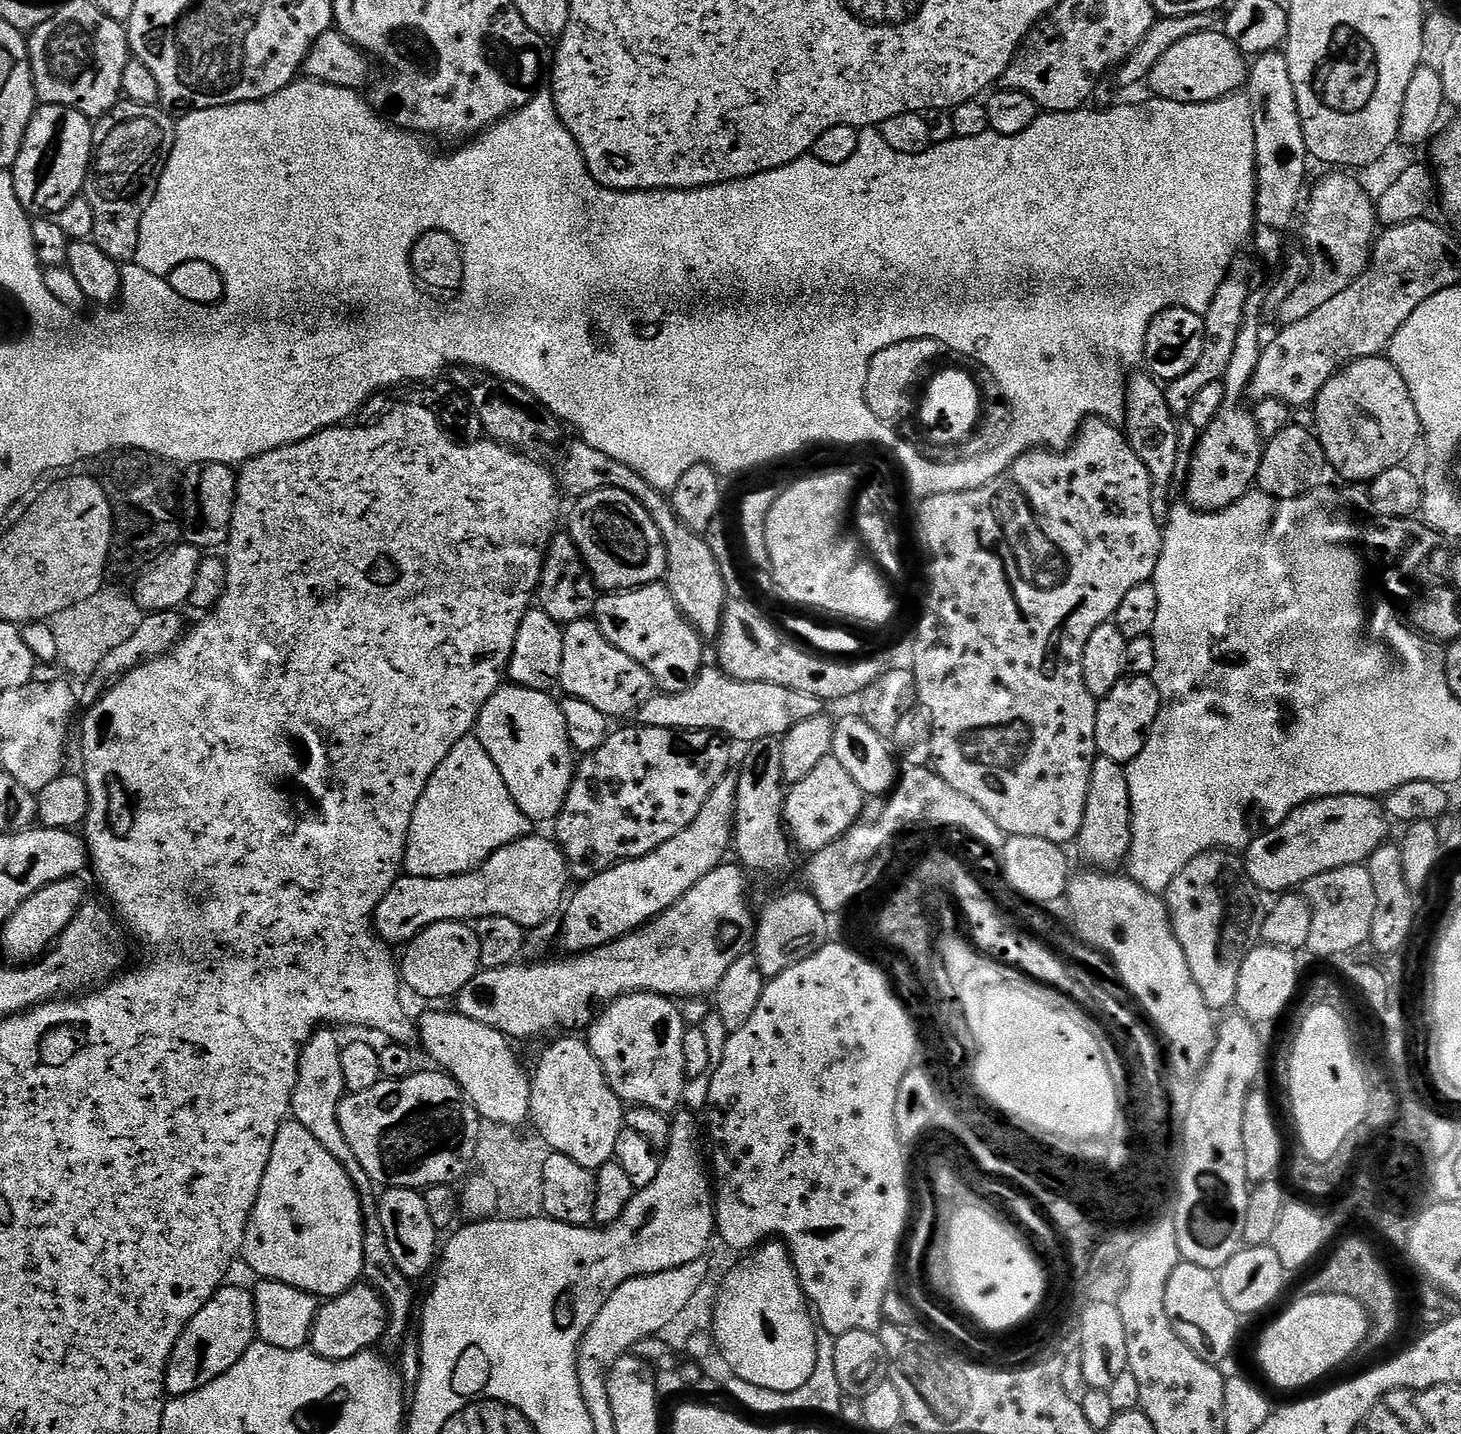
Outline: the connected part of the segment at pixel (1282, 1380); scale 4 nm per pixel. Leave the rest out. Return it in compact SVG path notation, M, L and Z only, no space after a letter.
M1307 1294L1301 1295L1301 1300L1296 1300L1268 1329L1264 1332L1264 1341L1260 1344L1260 1349L1257 1350L1256 1356L1260 1359L1260 1368L1264 1371L1264 1376L1273 1384L1276 1388L1308 1388L1311 1386L1315 1380L1320 1380L1323 1378L1327 1372L1332 1372L1335 1370L1339 1364L1344 1364L1356 1351L1359 1350L1360 1344L1362 1345L1367 1341L1368 1329L1370 1327L1370 1321L1368 1319L1368 1311L1362 1307L1362 1305L1356 1301L1354 1298L1346 1298L1345 1296L1339 1296L1338 1294L1322 1294L1321 1296L1310 1296Z

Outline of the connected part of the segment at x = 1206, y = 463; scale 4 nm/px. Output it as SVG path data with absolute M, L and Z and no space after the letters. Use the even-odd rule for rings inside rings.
M1253 291L1246 302L1246 310L1244 311L1244 317L1242 318L1242 330L1238 330L1238 343L1234 345L1234 354L1230 358L1230 366L1226 366L1226 374L1222 381L1224 386L1224 401L1218 410L1218 414L1214 418L1214 422L1210 422L1210 426L1199 433L1200 441L1197 442L1196 449L1192 452L1192 465L1188 468L1188 500L1192 503L1189 505L1191 505L1191 507L1197 512L1217 512L1218 510L1222 510L1226 506L1238 502L1238 498L1242 498L1247 492L1253 491L1254 485L1256 484L1256 475L1258 474L1260 453L1262 451L1262 437L1258 430L1258 426L1254 422L1251 411L1249 411L1247 407L1244 409L1244 396L1246 400L1246 393L1249 391L1252 379L1254 378L1254 370L1258 366L1258 358L1260 357L1260 349L1262 347L1262 339L1260 340L1260 315L1262 315L1263 312L1266 312L1265 293L1263 291Z

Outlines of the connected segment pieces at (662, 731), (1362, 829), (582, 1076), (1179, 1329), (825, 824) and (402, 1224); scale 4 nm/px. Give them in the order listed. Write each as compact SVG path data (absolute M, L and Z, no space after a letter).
M631 726L632 728L620 728L609 735L608 740L602 746L598 746L598 750L587 753L583 757L584 760L575 765L572 773L572 785L566 794L566 802L562 806L560 815L554 821L556 833L554 839L564 852L564 857L568 859L568 870L573 877L577 876L577 881L585 882L594 878L599 872L605 872L607 868L612 868L622 860L640 860L646 854L650 854L654 850L658 850L658 846L662 846L666 842L670 842L670 838L674 838L678 834L682 834L682 830L686 830L694 822L694 818L698 818L698 814L702 810L702 806L706 802L706 798L710 798L710 794L714 790L714 786L718 786L718 782L723 776L729 775L730 768L728 763L732 760L732 752L729 741L721 736L718 732L681 732L675 728L641 728L639 726Z
M1331 796L1330 798L1322 798L1321 800L1311 800L1308 804L1304 804L1298 810L1291 812L1278 827L1268 828L1264 830L1261 836L1257 835L1246 849L1246 855L1243 857L1244 867L1248 870L1248 876L1252 880L1252 884L1261 893L1276 892L1275 894L1284 894L1289 890L1299 889L1307 880L1323 872L1345 868L1351 864L1364 864L1372 857L1374 850L1378 850L1378 846L1382 846L1389 839L1388 827L1390 827L1390 821L1384 812L1383 803L1379 799L1370 796Z
M556 1040L540 1056L540 1065L536 1068L536 1076L531 1077L532 1093L530 1094L531 1127L536 1127L539 1139L543 1140L553 1152L564 1154L572 1158L578 1165L591 1170L601 1168L609 1163L616 1155L618 1146L618 1134L626 1127L624 1113L626 1105L623 1100L614 1094L612 1087L608 1085L606 1074L594 1058L590 1046L583 1040Z
M1181 1263L1166 1282L1166 1318L1174 1326L1174 1334L1209 1364L1219 1365L1232 1352L1240 1332L1241 1317L1237 1316L1226 1298L1222 1298L1219 1275L1211 1268Z
M832 755L822 758L802 782L791 785L784 798L784 823L793 841L800 843L805 854L811 854L830 846L855 826L866 811L866 797L858 790L858 782Z
M389 1188L379 1197L378 1211L390 1254L394 1254L394 1262L398 1262L398 1270L413 1282L419 1281L419 1276L428 1271L429 1275L438 1260L438 1230L430 1219L430 1210L426 1210L423 1195L414 1188Z

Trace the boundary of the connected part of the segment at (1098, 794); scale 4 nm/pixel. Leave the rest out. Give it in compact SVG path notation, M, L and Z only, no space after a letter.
M1097 755L1092 767L1090 790L1086 798L1086 810L1082 818L1078 845L1084 855L1085 865L1096 870L1116 870L1125 863L1132 845L1132 807L1130 786L1125 765Z

